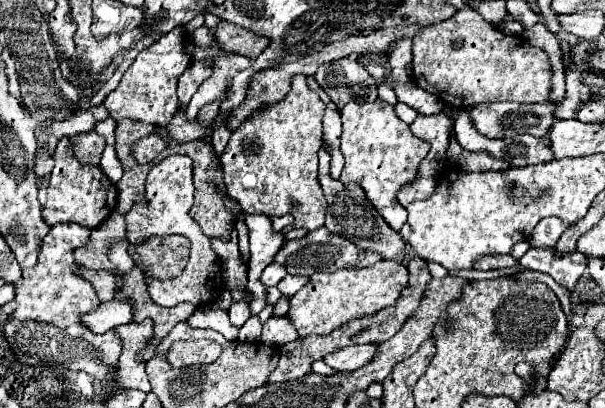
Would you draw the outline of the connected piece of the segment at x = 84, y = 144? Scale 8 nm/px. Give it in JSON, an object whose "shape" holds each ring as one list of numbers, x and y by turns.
{"shape":[[84,132,84,134,76,134,72,138,72,142,74,142,74,154,80,162,84,162,84,164,100,162,100,154,106,144,102,136,98,136,96,132]]}

